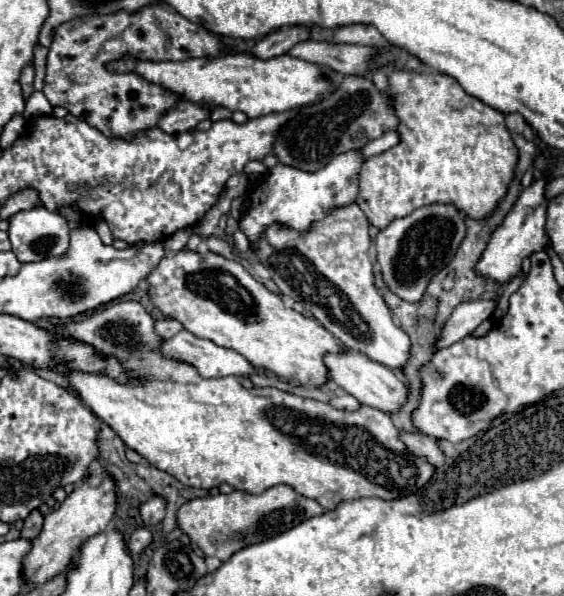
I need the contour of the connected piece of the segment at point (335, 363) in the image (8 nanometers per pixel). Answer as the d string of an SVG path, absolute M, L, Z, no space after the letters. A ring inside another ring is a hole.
M348 350L346 354L338 354L338 356L328 354L324 358L324 362L328 366L330 378L340 388L344 388L348 394L352 394L364 406L382 410L386 414L396 414L406 404L406 400L408 400L408 388L406 388L406 384L390 368L386 368L386 366L370 360L368 356L362 356L360 352Z

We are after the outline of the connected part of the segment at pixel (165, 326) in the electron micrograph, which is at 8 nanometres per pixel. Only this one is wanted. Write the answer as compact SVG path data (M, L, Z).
M160 318L160 320L154 320L154 330L158 336L174 336L174 332L182 330L182 324L172 318Z

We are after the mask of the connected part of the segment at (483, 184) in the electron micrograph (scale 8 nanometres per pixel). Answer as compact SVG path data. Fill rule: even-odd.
M394 70L390 78L390 96L400 118L400 144L372 156L364 162L360 172L360 194L356 204L362 208L370 224L386 228L392 220L404 218L420 206L428 204L452 204L474 220L492 216L500 200L506 196L518 164L518 150L504 124L504 114L486 106L478 98L466 94L462 86L440 72L418 74L406 70Z

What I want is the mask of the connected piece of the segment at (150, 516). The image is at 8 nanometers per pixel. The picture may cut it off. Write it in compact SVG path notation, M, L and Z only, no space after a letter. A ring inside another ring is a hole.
M152 496L148 502L144 502L140 506L140 516L142 516L142 520L144 520L146 526L148 524L154 526L154 524L162 522L164 512L166 512L166 502L160 496Z

